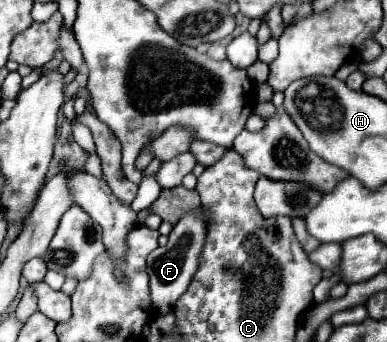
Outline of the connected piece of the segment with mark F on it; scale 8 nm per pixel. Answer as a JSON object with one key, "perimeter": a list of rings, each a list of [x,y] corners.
{"perimeter":[[[201,209],[189,211],[171,231],[169,235],[169,243],[165,247],[157,247],[153,253],[149,253],[147,257],[147,273],[149,273],[149,295],[151,295],[151,303],[153,309],[159,315],[165,315],[173,309],[175,301],[187,291],[195,271],[197,271],[197,263],[199,263],[199,251],[205,243],[205,231],[207,225],[205,221],[201,221]]]}

